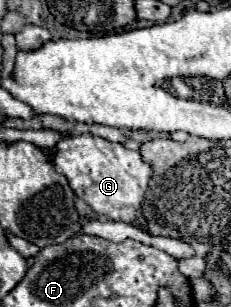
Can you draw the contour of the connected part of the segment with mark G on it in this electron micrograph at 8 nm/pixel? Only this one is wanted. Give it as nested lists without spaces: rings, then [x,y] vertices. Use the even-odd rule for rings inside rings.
[[[80,134],[58,142],[52,159],[55,170],[66,176],[76,196],[86,200],[94,212],[108,220],[136,224],[136,210],[144,200],[144,192],[152,176],[152,168],[144,164],[140,152],[92,134]]]

